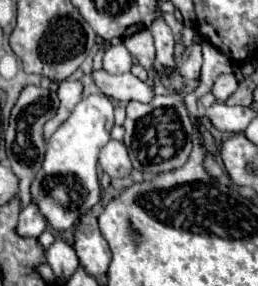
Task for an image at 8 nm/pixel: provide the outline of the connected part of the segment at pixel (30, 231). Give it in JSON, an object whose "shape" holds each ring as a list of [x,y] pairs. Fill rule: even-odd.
{"shape":[[[29,204],[29,206],[19,214],[19,224],[17,224],[19,236],[39,238],[43,230],[47,230],[47,222],[43,220],[39,208],[37,208],[35,204]]]}

